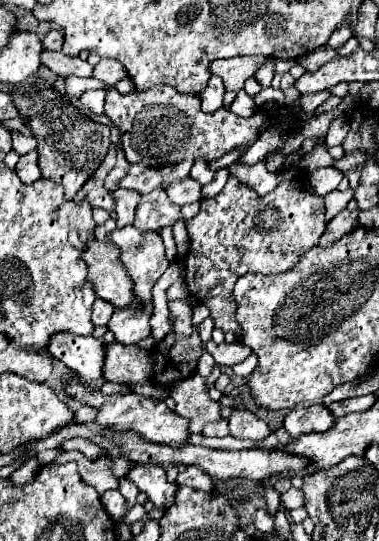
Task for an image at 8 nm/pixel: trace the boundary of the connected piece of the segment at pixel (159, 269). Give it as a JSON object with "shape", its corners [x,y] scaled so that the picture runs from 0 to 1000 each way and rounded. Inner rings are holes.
{"shape":[[[330,418],[298,425],[288,440],[319,462],[319,481],[356,525],[361,551],[398,566],[398,532],[446,495],[425,436],[409,429],[372,429],[356,418]]]}

